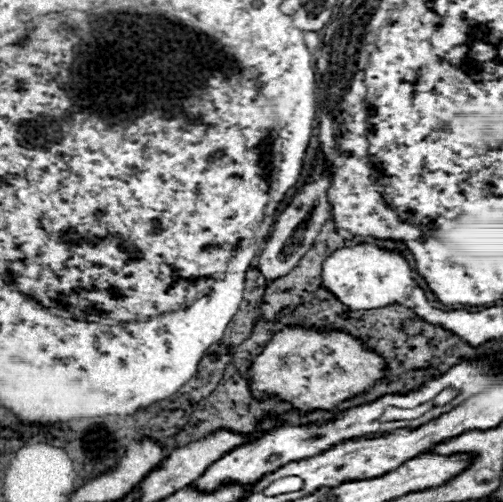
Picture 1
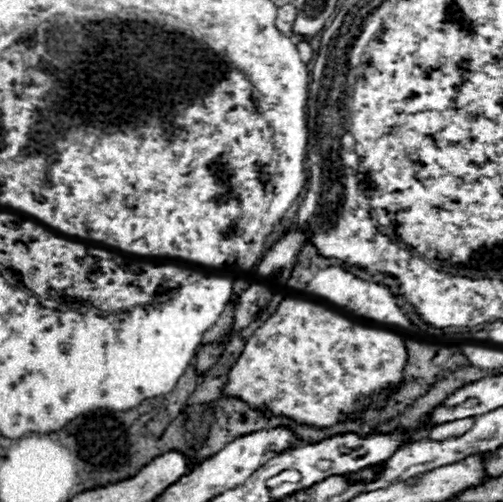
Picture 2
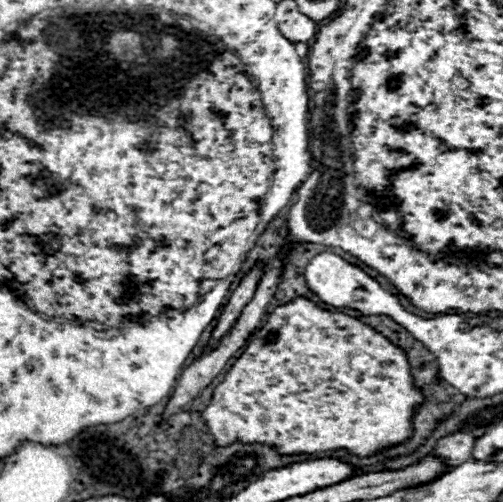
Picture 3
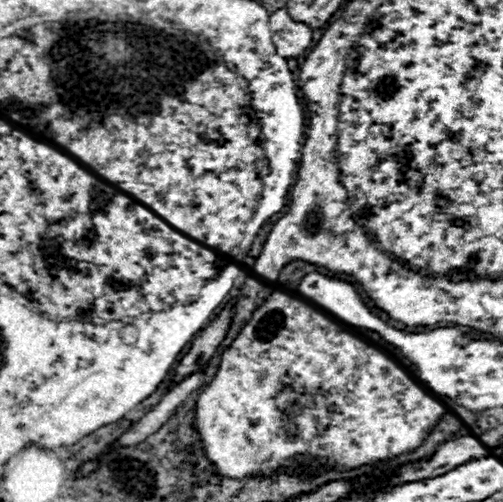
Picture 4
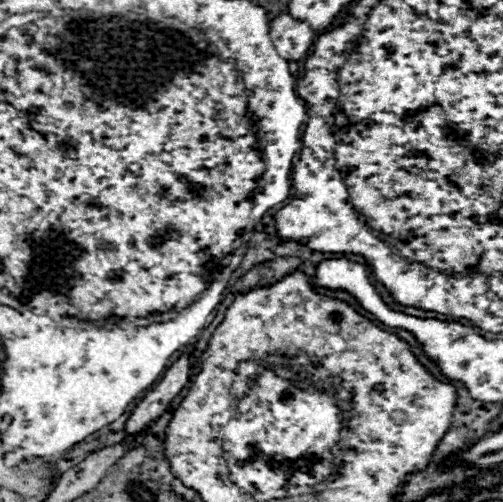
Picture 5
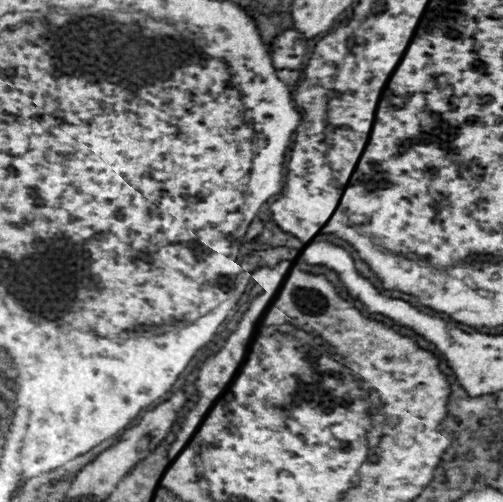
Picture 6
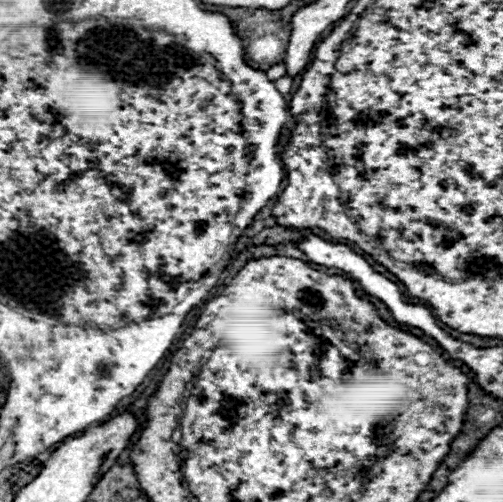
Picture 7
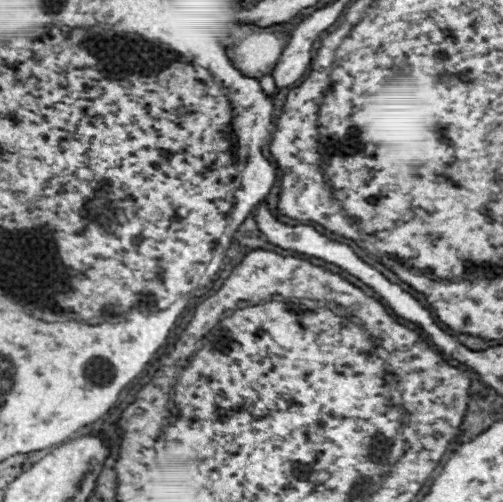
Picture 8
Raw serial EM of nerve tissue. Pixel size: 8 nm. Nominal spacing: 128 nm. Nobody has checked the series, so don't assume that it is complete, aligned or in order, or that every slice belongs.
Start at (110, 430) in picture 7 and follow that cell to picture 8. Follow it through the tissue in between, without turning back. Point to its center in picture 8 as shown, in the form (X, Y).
(62, 481)

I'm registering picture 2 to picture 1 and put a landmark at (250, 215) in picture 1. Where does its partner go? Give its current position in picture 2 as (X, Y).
(246, 231)

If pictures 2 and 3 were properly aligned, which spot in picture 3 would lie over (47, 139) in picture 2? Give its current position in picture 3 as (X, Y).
(50, 127)

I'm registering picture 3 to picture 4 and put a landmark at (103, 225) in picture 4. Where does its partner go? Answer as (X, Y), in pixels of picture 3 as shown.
(96, 234)

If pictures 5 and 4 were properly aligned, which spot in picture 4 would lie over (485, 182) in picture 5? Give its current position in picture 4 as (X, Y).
(481, 187)

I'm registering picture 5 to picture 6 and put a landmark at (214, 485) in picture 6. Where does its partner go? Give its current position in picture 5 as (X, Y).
(214, 482)

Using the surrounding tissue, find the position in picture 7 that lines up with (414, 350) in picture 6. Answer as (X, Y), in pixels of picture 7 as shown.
(429, 360)

